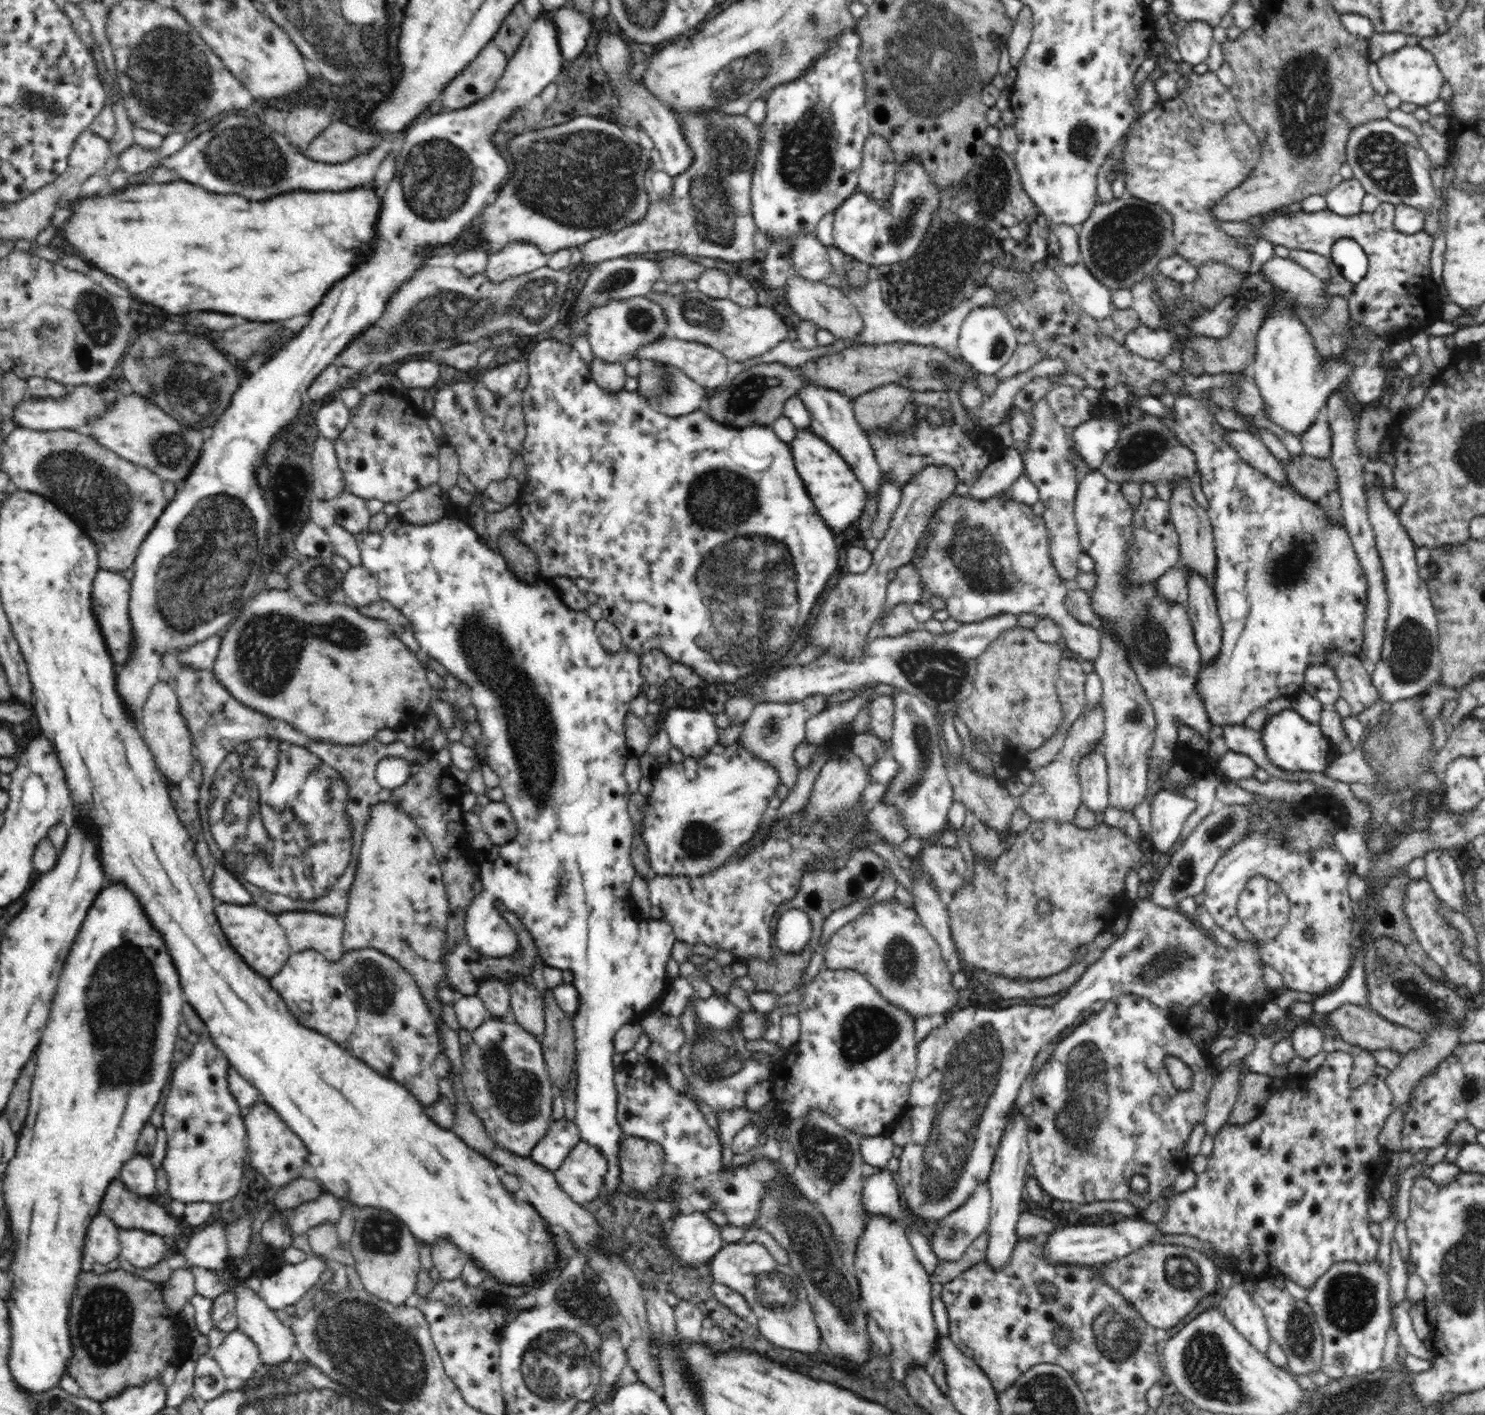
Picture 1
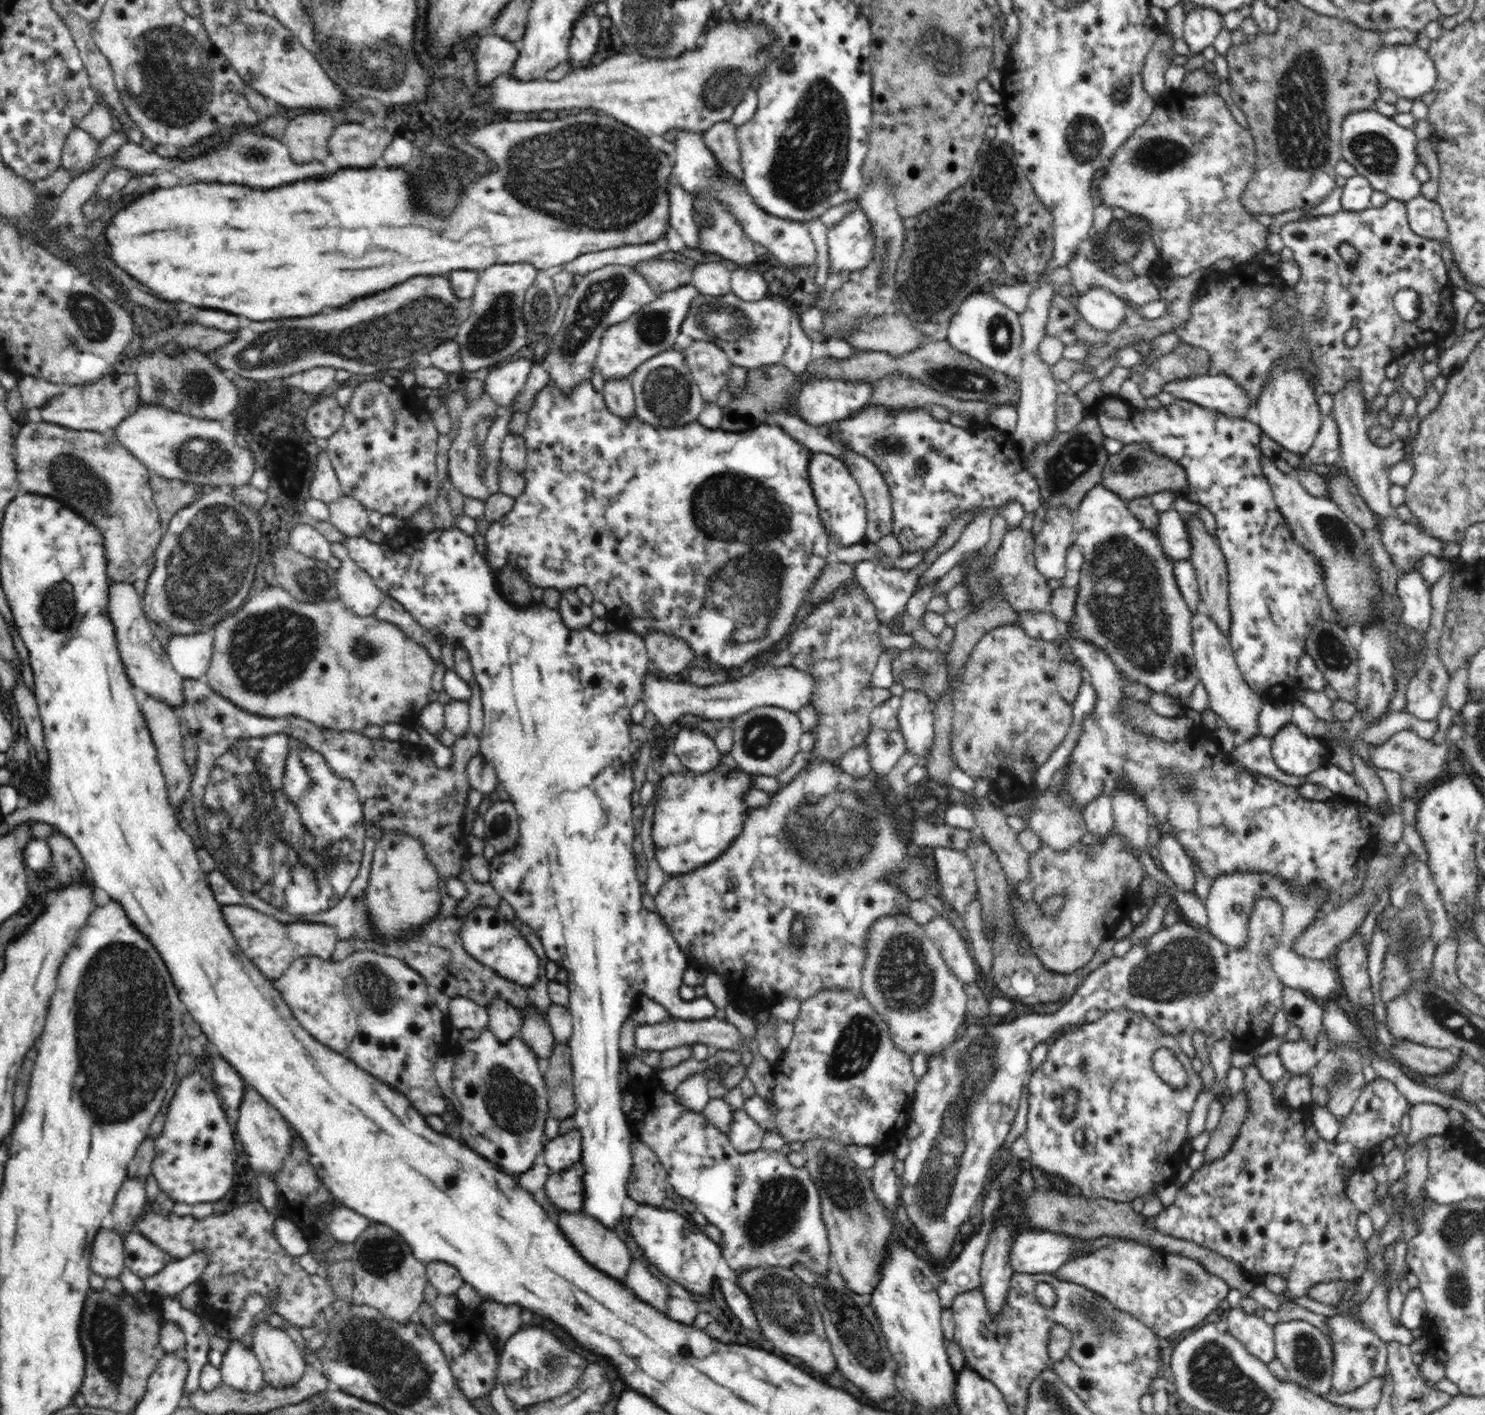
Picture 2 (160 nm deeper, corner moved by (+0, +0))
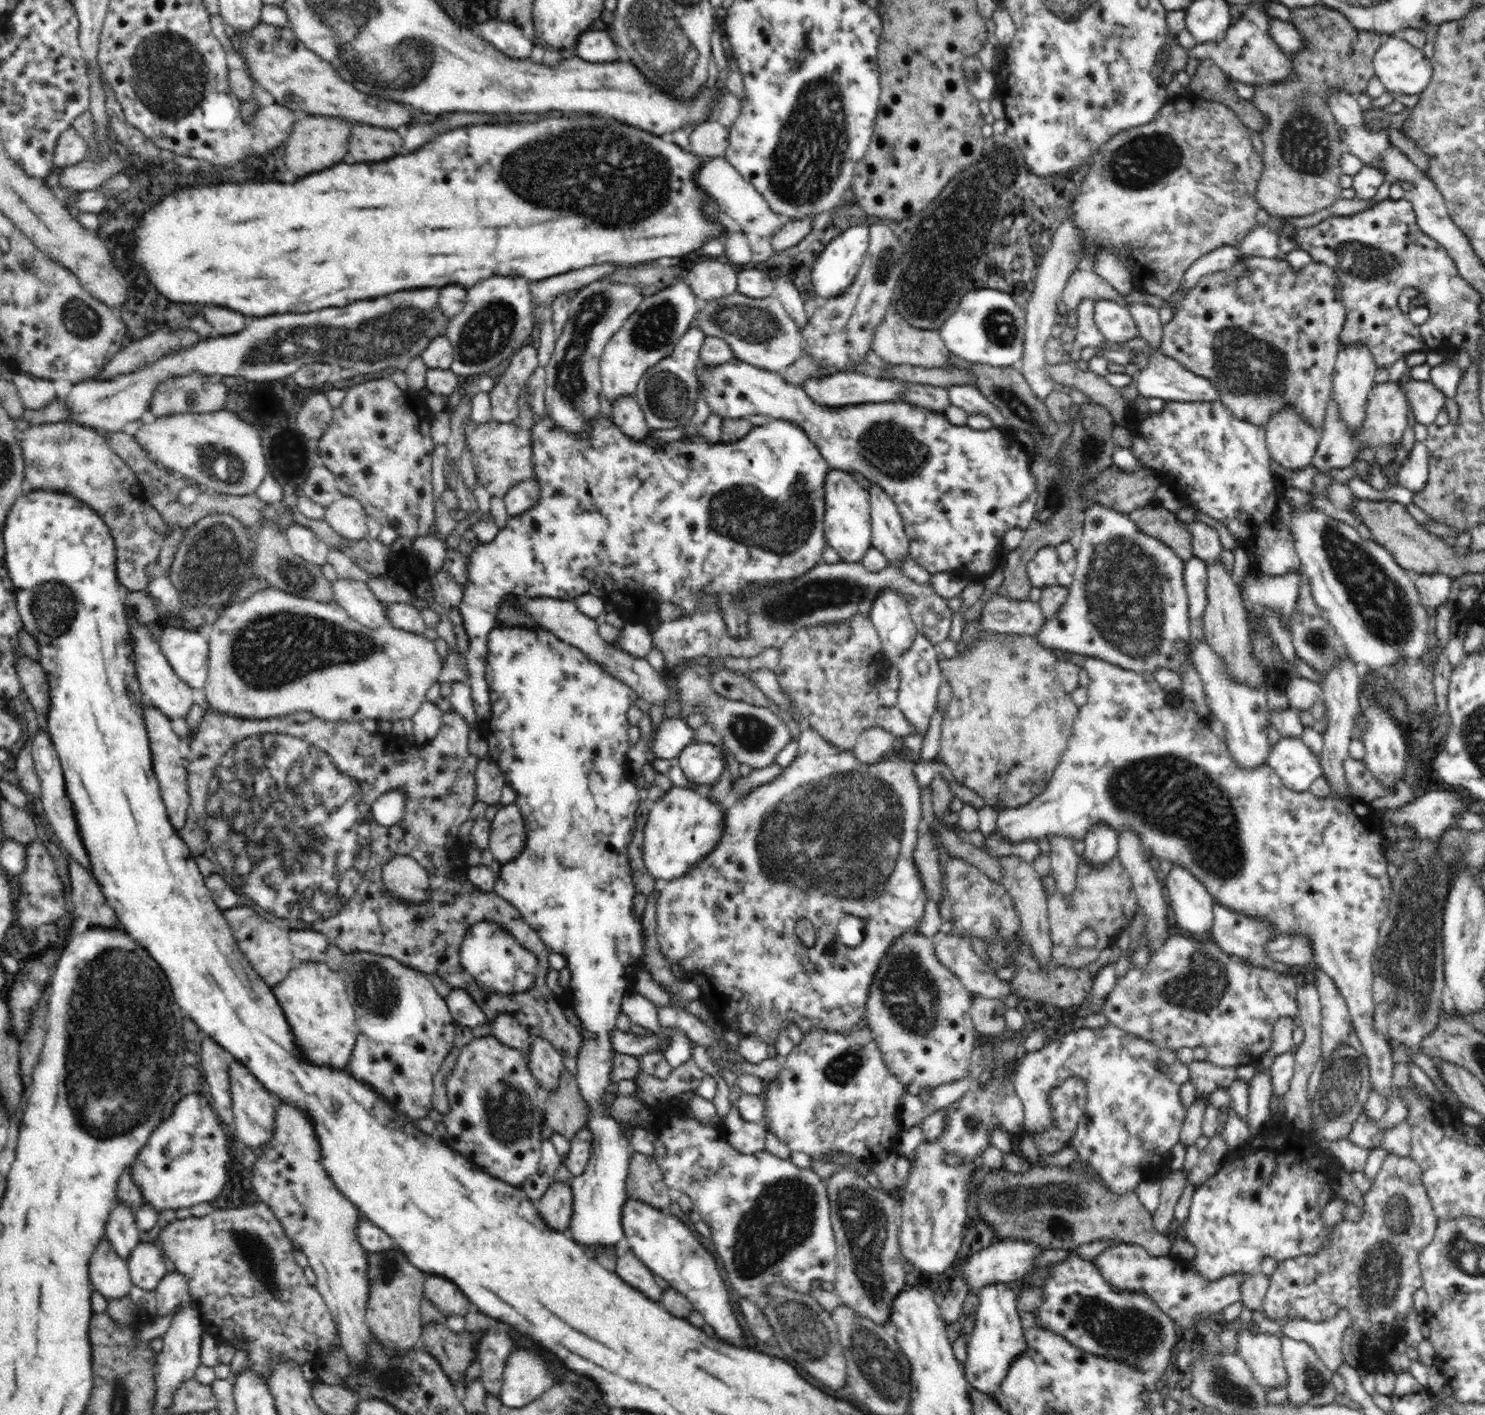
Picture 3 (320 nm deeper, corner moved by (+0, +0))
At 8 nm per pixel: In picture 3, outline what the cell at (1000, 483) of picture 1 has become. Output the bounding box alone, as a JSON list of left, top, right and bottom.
[868,590,917,660]

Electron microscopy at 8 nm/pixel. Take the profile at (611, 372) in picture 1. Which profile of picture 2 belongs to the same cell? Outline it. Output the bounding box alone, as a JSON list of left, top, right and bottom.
[603,377,635,419]

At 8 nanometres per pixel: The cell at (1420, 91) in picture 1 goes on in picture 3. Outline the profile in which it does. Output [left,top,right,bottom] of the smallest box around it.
[1372,36,1433,94]

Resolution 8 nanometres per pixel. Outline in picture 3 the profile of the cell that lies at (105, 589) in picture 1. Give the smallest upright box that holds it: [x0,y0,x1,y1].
[126,607,194,719]

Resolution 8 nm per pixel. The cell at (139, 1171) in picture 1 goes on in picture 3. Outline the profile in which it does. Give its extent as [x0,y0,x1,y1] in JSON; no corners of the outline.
[104,1203,141,1261]

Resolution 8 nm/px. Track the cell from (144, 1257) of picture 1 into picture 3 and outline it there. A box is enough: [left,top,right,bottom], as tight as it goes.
[127,1242,171,1290]

